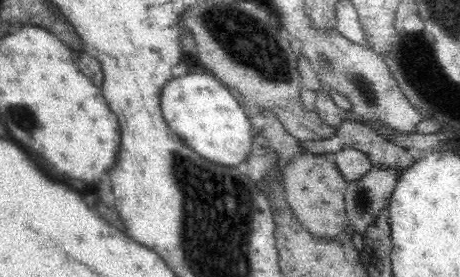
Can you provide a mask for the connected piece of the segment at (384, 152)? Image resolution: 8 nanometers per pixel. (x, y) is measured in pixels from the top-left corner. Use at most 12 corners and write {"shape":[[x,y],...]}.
{"shape":[[345,118],[331,138],[299,142],[306,153],[355,148],[399,173],[415,154]]}

